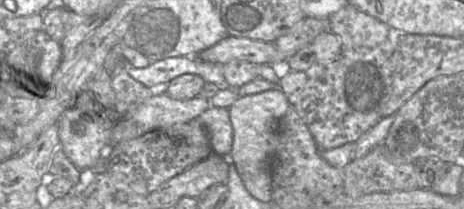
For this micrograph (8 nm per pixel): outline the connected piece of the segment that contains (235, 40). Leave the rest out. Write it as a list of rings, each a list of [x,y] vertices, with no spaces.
[[[230,35],[201,51],[197,57],[223,65],[232,60],[245,60],[254,64],[271,64],[279,61],[279,55],[272,42]]]

